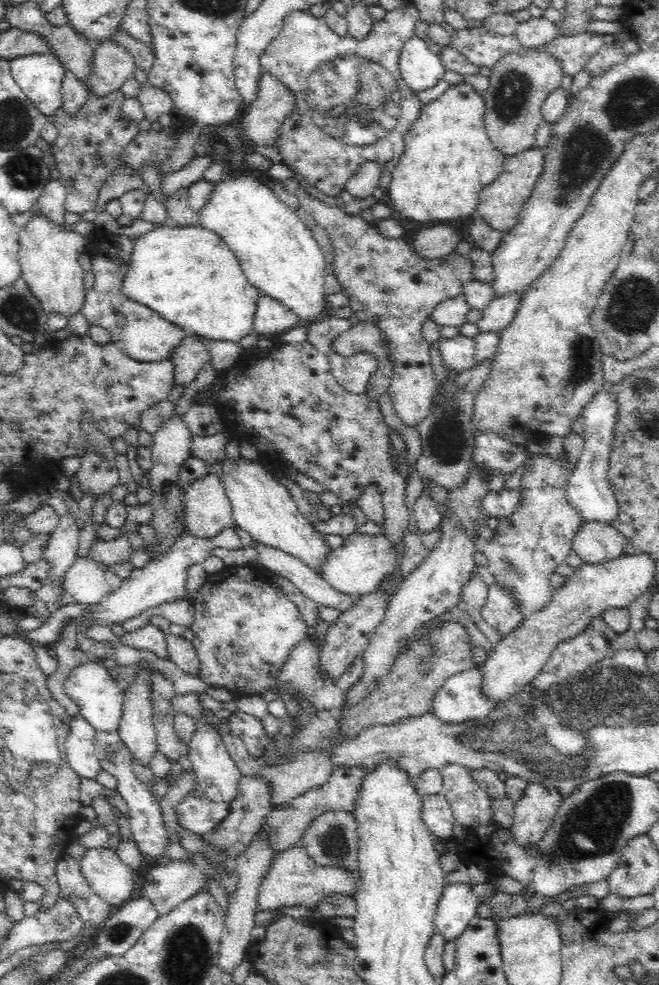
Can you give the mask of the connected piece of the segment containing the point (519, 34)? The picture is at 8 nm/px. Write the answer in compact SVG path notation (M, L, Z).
M531 17L528 22L519 22L514 35L526 50L542 48L558 37L557 25L546 18Z

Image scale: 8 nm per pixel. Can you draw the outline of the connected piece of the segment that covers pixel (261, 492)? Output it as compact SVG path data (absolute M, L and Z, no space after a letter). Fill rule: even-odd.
M226 457L221 461L220 481L231 504L235 527L240 527L255 542L296 556L321 576L321 564L332 548L322 540L324 535L316 532L315 526L302 517L288 490L271 476L271 469L264 463L242 457L236 462Z

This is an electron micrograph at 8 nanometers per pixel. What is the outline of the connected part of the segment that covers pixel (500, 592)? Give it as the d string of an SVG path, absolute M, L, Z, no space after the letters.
M497 583L489 586L487 600L481 608L481 615L501 636L512 632L522 622L524 616L510 591Z

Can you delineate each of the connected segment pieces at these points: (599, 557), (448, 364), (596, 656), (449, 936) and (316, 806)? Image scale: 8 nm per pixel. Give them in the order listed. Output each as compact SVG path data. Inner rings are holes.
M588 521L575 534L574 552L588 564L604 564L624 555L626 537L617 529L600 521Z
M457 335L451 339L439 339L440 358L445 368L462 372L476 366L475 342L472 338Z
M591 626L586 627L580 634L566 639L552 651L538 676L530 682L529 688L550 688L552 684L558 684L576 673L584 672L590 665L613 653L607 643L608 640L598 631Z
M448 883L444 887L441 899L437 904L437 911L434 919L435 931L442 934L447 942L455 941L458 939L458 936L464 933L470 920L477 916L476 908L478 908L478 905L479 899L476 897L472 887L470 887L470 884Z
M340 764L340 766L334 767L328 780L322 786L316 786L316 788L302 793L302 796L297 796L294 800L290 800L290 802L286 802L286 804L282 804L265 814L265 821L259 832L265 831L265 838L271 844L271 848L278 853L299 846L301 836L311 821L320 813L335 809L345 809L352 812L355 809L360 783L366 772L360 764L356 764L356 766L342 766Z

